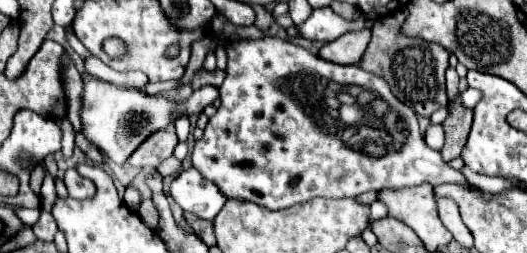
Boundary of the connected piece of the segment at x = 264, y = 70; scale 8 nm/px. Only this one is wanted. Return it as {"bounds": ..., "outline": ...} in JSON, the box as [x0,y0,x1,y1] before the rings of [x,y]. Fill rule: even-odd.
{"bounds":[193,37,495,211],"outline":[[[261,37],[261,39],[241,39],[241,41],[227,41],[227,77],[223,85],[219,87],[219,99],[221,107],[217,113],[209,119],[203,137],[193,147],[193,167],[205,175],[205,179],[213,181],[219,191],[227,199],[241,199],[259,203],[259,207],[265,207],[269,211],[279,211],[285,207],[293,207],[297,203],[305,203],[315,197],[327,197],[327,199],[343,199],[343,197],[357,197],[365,191],[381,191],[381,189],[403,189],[421,185],[421,181],[429,185],[439,183],[457,183],[463,187],[469,187],[481,195],[481,199],[493,199],[495,193],[477,189],[467,181],[467,177],[451,169],[439,151],[433,151],[419,133],[419,123],[407,105],[403,105],[389,89],[385,79],[379,75],[373,75],[369,71],[363,71],[359,65],[337,65],[329,63],[307,49],[293,45],[279,37]],[[323,81],[333,81],[339,85],[357,85],[367,91],[375,91],[379,97],[383,97],[389,107],[407,123],[409,137],[405,139],[403,147],[397,151],[391,151],[381,157],[367,155],[365,151],[351,149],[339,135],[327,133],[323,129]]]}

